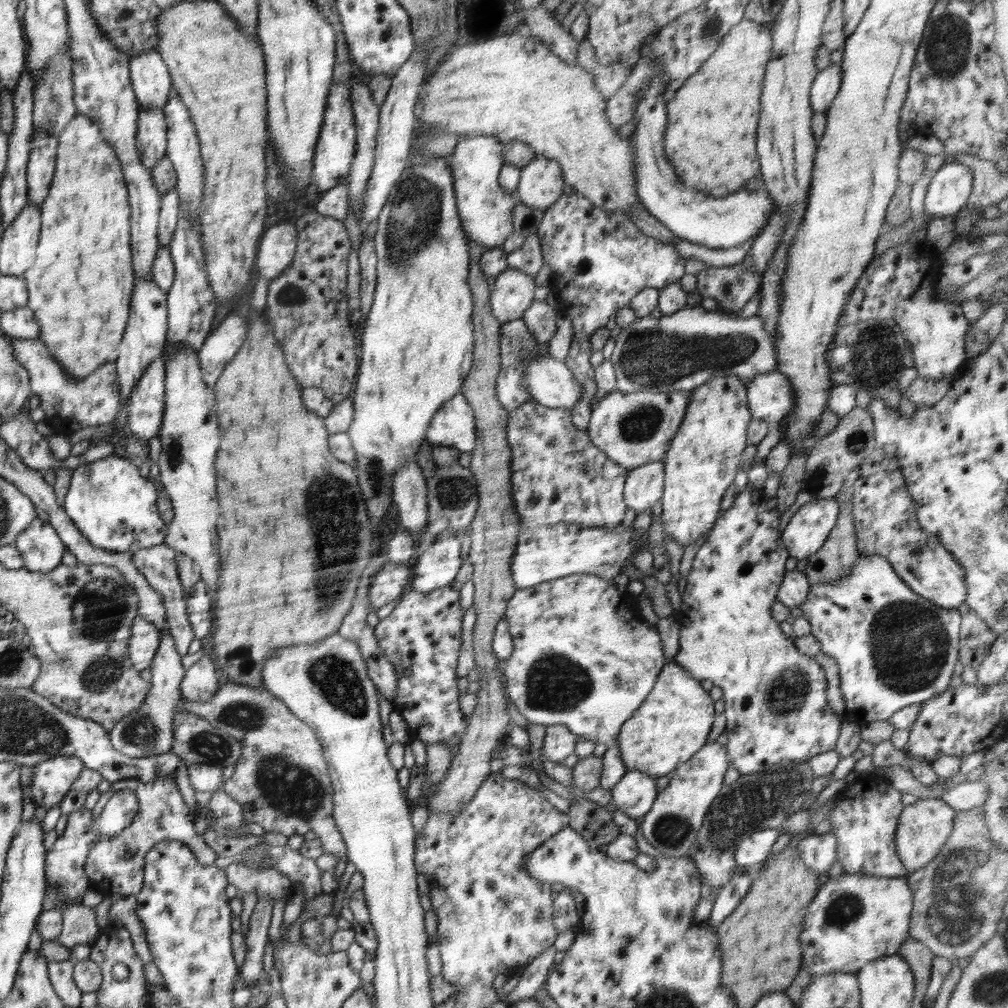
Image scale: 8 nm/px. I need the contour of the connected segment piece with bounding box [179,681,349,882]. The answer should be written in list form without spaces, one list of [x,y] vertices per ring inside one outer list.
[[[231,681],[220,685],[208,702],[182,698],[179,710],[208,720],[242,744],[242,759],[221,789],[242,804],[246,822],[256,822],[267,832],[282,832],[288,838],[292,834],[304,836],[313,830],[322,841],[324,853],[338,855],[333,872],[339,882],[349,860],[333,818],[334,788],[328,764],[314,730],[265,689]]]

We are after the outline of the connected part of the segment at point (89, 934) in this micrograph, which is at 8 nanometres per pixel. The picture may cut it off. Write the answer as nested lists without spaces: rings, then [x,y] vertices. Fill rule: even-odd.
[[[68,899],[66,904],[60,901],[60,909],[64,913],[64,930],[55,941],[69,950],[74,946],[93,944],[99,930],[94,907]]]

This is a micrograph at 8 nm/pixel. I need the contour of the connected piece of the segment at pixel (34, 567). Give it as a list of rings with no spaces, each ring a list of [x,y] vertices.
[[[38,513],[36,520],[33,520],[33,523],[17,537],[15,545],[22,556],[22,560],[25,561],[23,567],[32,572],[48,572],[54,570],[64,560],[62,554],[64,554],[64,550],[67,547],[64,546],[61,538],[58,538],[57,530],[49,522],[40,520]]]

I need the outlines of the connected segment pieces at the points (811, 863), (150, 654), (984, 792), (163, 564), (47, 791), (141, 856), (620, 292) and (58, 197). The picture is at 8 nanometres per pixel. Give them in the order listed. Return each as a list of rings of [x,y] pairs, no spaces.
[[[832,832],[806,835],[799,840],[796,847],[800,852],[800,860],[817,874],[827,872],[837,860],[837,838]]]
[[[138,612],[137,618],[130,627],[129,656],[139,671],[152,666],[154,655],[158,651],[160,634],[154,623],[147,621]]]
[[[977,779],[945,787],[937,796],[947,802],[954,809],[954,812],[958,812],[982,807],[988,794],[990,794],[990,789],[986,787],[986,783],[982,779]]]
[[[162,543],[153,547],[142,548],[141,551],[132,555],[132,564],[144,574],[150,586],[154,588],[162,596],[163,608],[165,609],[166,624],[168,624],[169,635],[174,639],[176,650],[184,656],[188,652],[190,642],[194,640],[195,634],[188,622],[188,614],[186,614],[185,593],[180,583],[177,564],[175,563],[177,551],[170,546]]]
[[[55,756],[54,758],[42,761],[34,765],[34,775],[30,779],[30,796],[34,800],[34,805],[44,806],[46,810],[58,807],[64,800],[64,796],[70,786],[76,783],[85,770],[85,763],[79,756]]]
[[[168,773],[152,783],[146,783],[138,779],[124,779],[110,785],[108,791],[101,793],[95,808],[91,810],[92,818],[100,816],[104,805],[110,800],[114,793],[130,790],[136,794],[139,802],[138,814],[132,823],[114,836],[104,838],[90,847],[84,872],[90,880],[90,885],[104,897],[127,897],[131,894],[137,895],[144,886],[145,858],[155,844],[162,840],[179,840],[188,845],[200,864],[208,865],[214,863],[217,854],[206,842],[202,835],[196,833],[194,819],[196,813],[188,809],[182,799],[182,794],[176,785],[175,773]]]
[[[576,192],[572,195],[565,194],[550,208],[546,208],[536,235],[542,247],[543,262],[554,272],[560,304],[559,312],[569,316],[573,324],[573,337],[565,363],[572,371],[574,378],[582,383],[582,397],[578,399],[578,403],[574,404],[574,408],[570,409],[571,421],[574,427],[586,431],[593,408],[592,398],[597,390],[595,369],[590,365],[590,355],[593,353],[590,336],[598,328],[605,326],[620,308],[629,306],[634,295],[642,289],[648,287],[661,289],[669,284],[678,283],[686,274],[687,260],[681,258],[670,243],[642,234],[637,225],[622,211],[608,211],[602,207],[594,207],[588,197]]]
[[[76,115],[60,133],[55,173],[41,208],[42,244],[38,244],[38,260],[23,276],[25,284],[30,284],[27,307],[38,312],[38,320],[42,320],[39,338],[62,371],[70,378],[82,380],[102,364],[120,358],[116,348],[120,348],[120,338],[124,338],[132,284],[136,284],[136,276],[132,276],[131,208],[124,172],[116,152],[106,144],[92,118]]]

